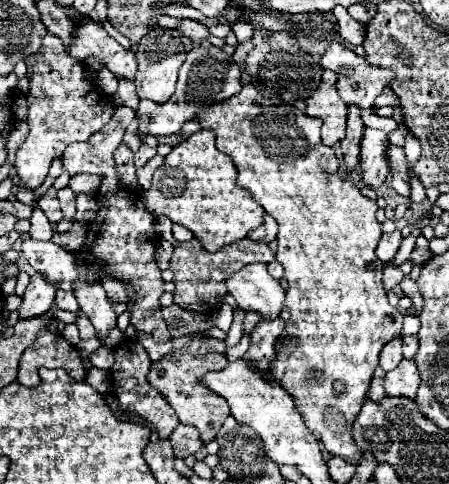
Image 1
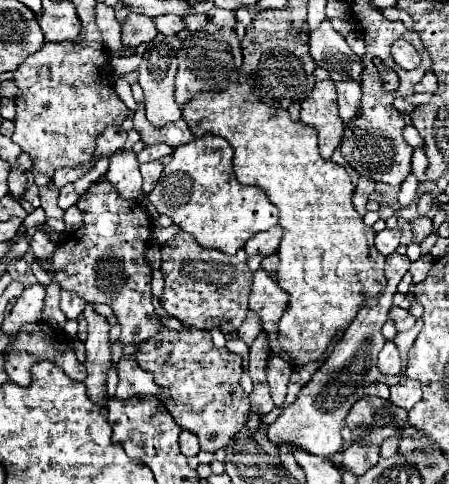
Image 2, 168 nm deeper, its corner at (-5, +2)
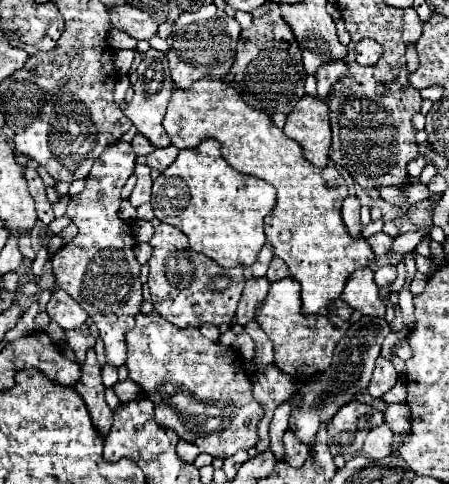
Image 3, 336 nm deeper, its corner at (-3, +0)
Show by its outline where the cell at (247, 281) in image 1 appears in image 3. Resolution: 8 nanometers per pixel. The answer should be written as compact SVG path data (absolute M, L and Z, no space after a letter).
M283 278L271 282L269 294L265 296L263 304L257 306L255 320L261 324L261 328L273 342L277 368L291 374L297 382L307 382L325 372L331 364L335 344L345 336L349 328L351 312L353 308L347 302L337 300L331 308L331 316L303 316L299 284L293 278Z

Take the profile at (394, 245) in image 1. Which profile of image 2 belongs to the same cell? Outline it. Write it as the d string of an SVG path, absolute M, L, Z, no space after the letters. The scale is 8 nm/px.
M385 228L381 232L377 232L375 236L375 248L383 254L383 256L389 256L391 252L395 252L399 248L399 240L401 240L401 230L399 228Z

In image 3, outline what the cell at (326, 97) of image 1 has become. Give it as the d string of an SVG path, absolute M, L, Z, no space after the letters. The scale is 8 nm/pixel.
M303 96L303 100L299 100L299 104L287 116L283 132L303 146L305 158L315 166L323 168L329 162L329 106L317 96Z

